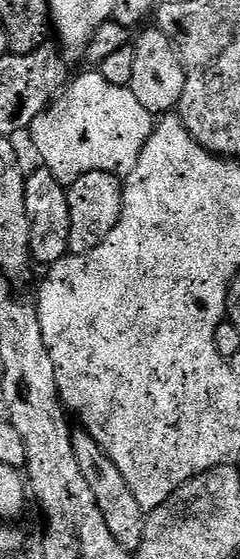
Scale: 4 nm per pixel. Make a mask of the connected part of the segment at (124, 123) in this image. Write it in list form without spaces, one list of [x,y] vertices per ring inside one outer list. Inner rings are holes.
[[[99,71],[93,73],[81,73],[77,78],[68,82],[67,88],[52,102],[40,117],[35,118],[31,126],[31,134],[33,133],[33,145],[37,148],[37,153],[41,156],[40,164],[44,168],[51,171],[51,175],[55,175],[55,179],[59,179],[59,183],[66,187],[75,183],[75,179],[83,179],[83,175],[91,175],[91,171],[107,171],[114,173],[116,177],[124,178],[135,167],[135,163],[139,163],[139,155],[143,151],[143,147],[147,143],[147,139],[153,133],[155,124],[154,114],[147,111],[147,107],[143,107],[143,103],[139,103],[139,99],[135,99],[135,95],[128,87],[124,85],[116,85],[115,83],[107,83],[107,79],[103,79],[103,75]]]

